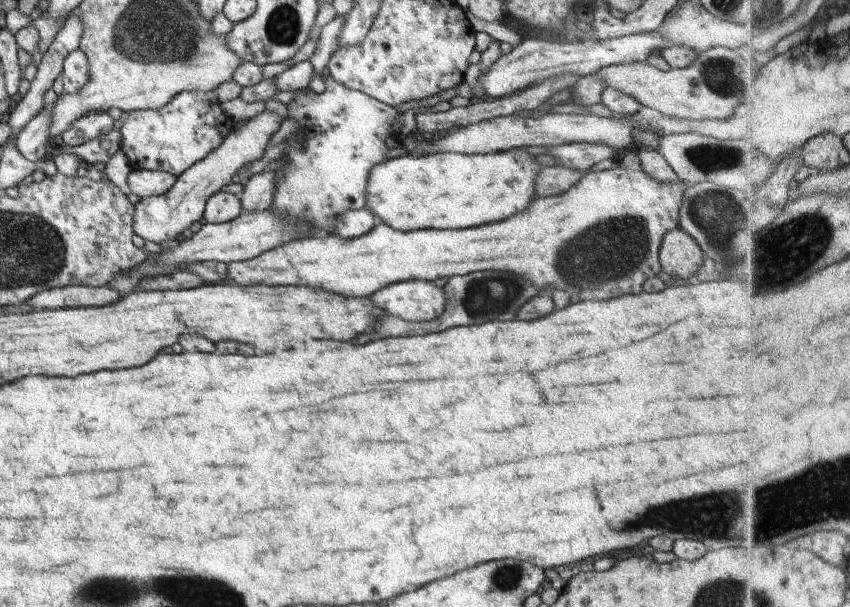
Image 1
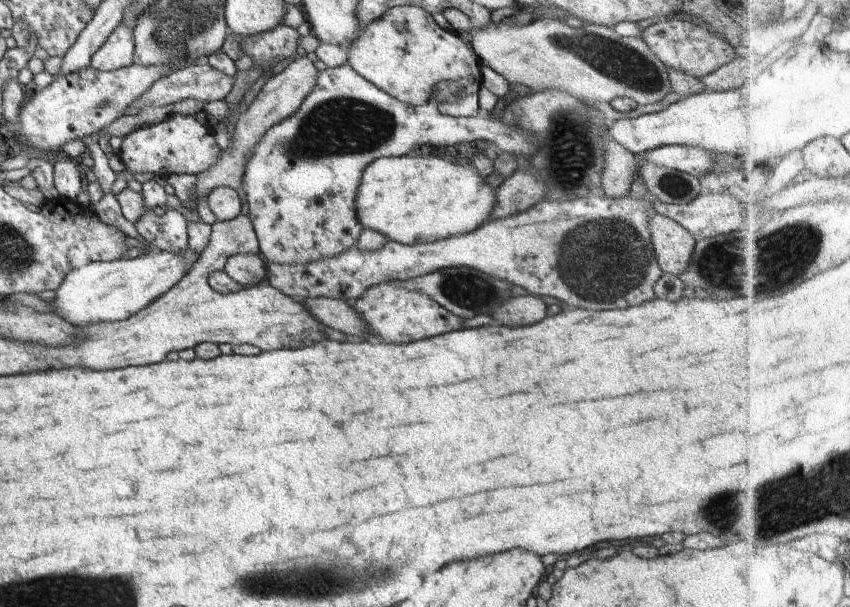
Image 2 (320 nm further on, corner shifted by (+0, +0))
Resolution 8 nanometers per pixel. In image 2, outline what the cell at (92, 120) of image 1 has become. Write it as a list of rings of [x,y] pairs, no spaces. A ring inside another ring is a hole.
[[[204,61],[198,62],[198,64],[188,64],[184,68],[170,72],[165,77],[160,77],[154,84],[151,84],[149,89],[139,97],[135,106],[141,109],[147,104],[155,104],[156,106],[171,105],[181,100],[188,100],[188,98],[194,98],[206,103],[224,101],[226,95],[232,90],[232,86],[234,86],[234,79],[235,77],[228,76],[212,68]]]

